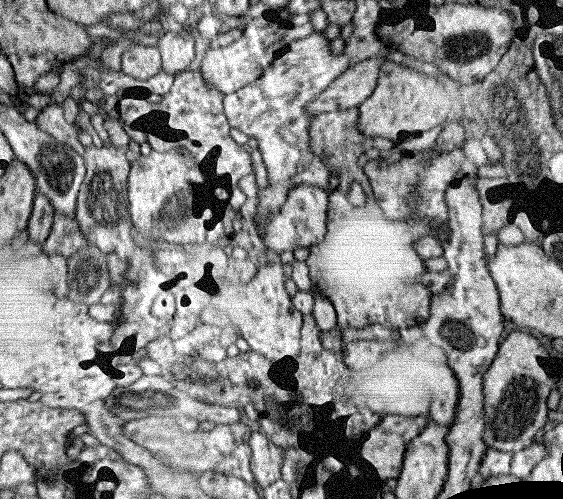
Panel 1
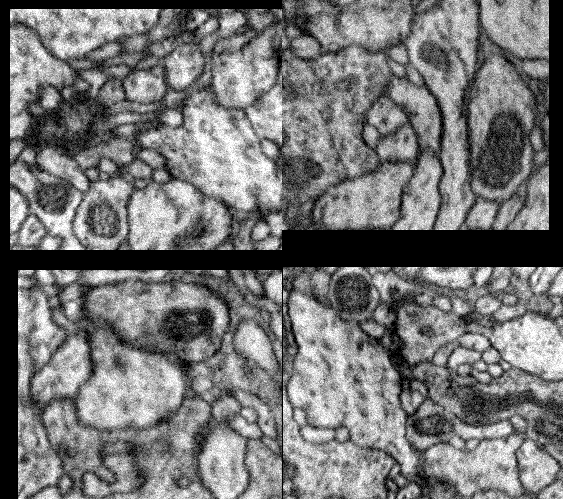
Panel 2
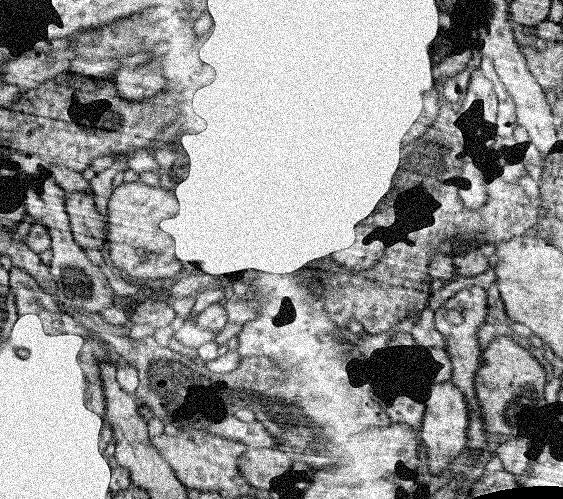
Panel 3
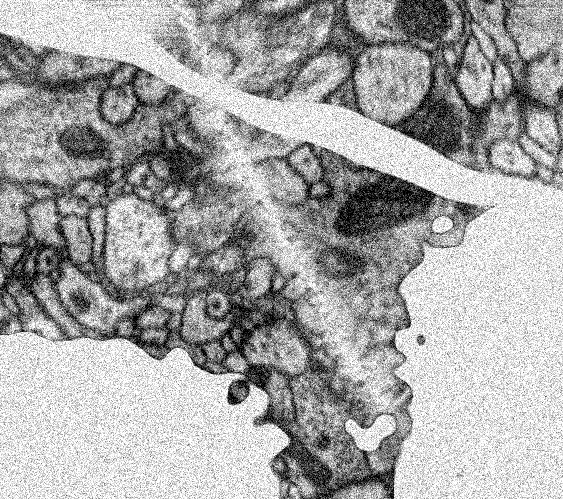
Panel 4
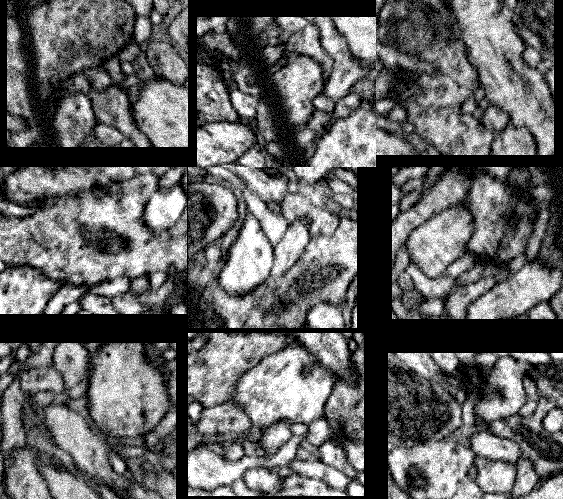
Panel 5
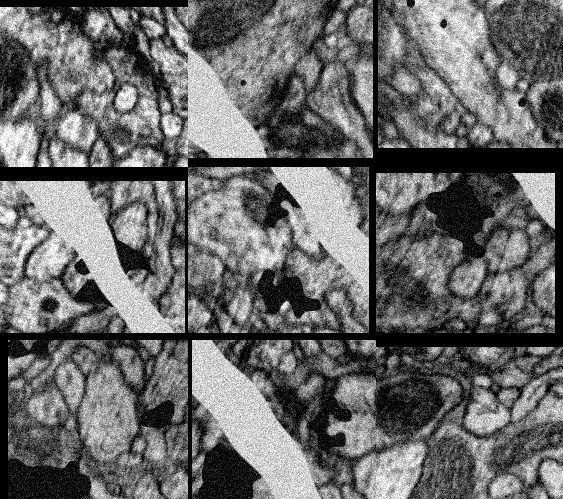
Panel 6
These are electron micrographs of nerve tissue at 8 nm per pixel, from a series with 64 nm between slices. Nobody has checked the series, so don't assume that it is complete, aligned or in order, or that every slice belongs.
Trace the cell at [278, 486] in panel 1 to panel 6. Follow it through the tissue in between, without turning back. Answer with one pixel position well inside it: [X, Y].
[102, 160]

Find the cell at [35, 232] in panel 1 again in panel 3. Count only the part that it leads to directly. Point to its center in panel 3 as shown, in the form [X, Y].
[39, 240]

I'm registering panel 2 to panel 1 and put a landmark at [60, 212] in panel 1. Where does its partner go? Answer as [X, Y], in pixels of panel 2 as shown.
[48, 227]

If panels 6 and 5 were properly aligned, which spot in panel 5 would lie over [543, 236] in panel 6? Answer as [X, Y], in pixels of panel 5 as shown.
[412, 194]

